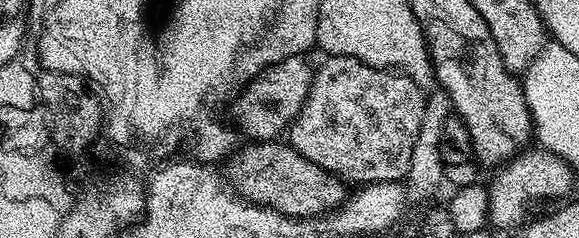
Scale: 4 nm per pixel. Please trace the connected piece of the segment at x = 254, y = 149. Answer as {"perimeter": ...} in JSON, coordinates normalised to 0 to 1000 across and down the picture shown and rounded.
{"perimeter":[[[472,588],[437,592],[425,609],[416,609],[392,668],[390,748],[399,794],[428,849],[461,866],[499,916],[532,916],[585,878],[599,845],[599,777],[579,731],[528,672],[499,601]]]}

